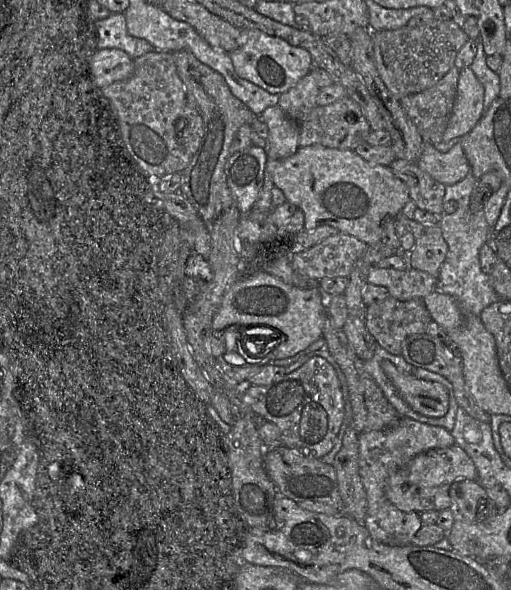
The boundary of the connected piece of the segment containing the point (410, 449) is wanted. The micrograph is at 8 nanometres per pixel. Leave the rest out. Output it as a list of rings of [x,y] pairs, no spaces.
[[[399,417],[395,425],[389,428],[359,434],[359,475],[367,497],[367,513],[363,525],[372,538],[390,546],[411,544],[413,537],[423,526],[420,514],[401,511],[388,500],[388,480],[418,454],[453,445],[455,440],[449,430],[407,417]]]

